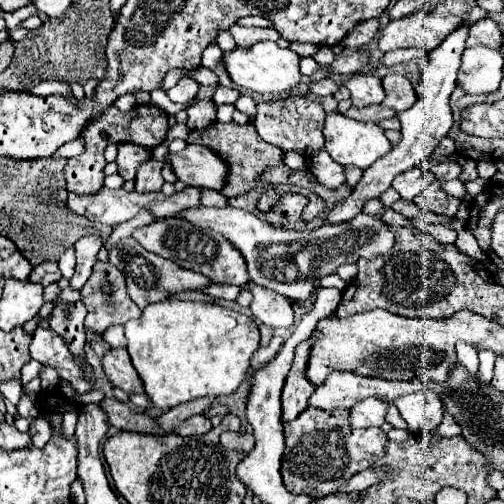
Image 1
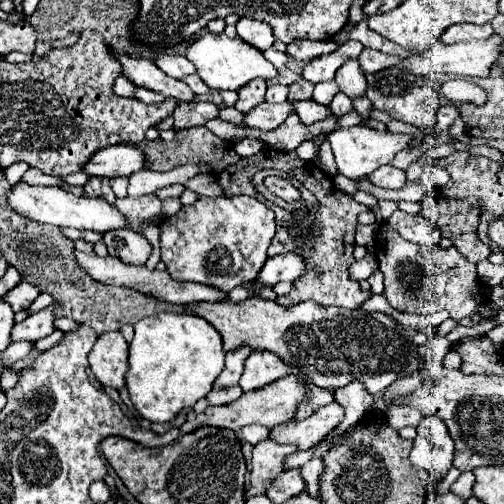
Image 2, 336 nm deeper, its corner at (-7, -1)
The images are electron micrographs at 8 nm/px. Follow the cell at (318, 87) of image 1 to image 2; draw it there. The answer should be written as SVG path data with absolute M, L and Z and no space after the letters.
M281 84L269 86L269 88L267 88L267 94L265 94L265 100L277 104L277 102L287 100L287 94L289 94L289 86L281 86Z

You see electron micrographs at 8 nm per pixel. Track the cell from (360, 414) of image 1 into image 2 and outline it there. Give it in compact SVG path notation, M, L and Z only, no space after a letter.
M331 402L319 408L319 412L315 412L303 422L289 420L287 424L271 428L271 438L277 442L291 442L299 446L299 450L309 450L311 446L325 440L341 422L343 422L343 406Z

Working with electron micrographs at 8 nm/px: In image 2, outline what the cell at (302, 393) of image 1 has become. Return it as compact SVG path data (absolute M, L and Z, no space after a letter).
M271 436L259 442L253 448L253 470L251 470L251 488L245 496L265 494L271 482L283 472L285 458L291 452L297 452L295 444L279 444Z

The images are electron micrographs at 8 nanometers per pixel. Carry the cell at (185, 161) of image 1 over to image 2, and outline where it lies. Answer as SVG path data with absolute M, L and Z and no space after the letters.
M111 146L95 152L95 156L87 162L87 168L83 168L91 176L103 176L103 178L117 178L131 174L139 170L147 170L145 154L137 146Z

